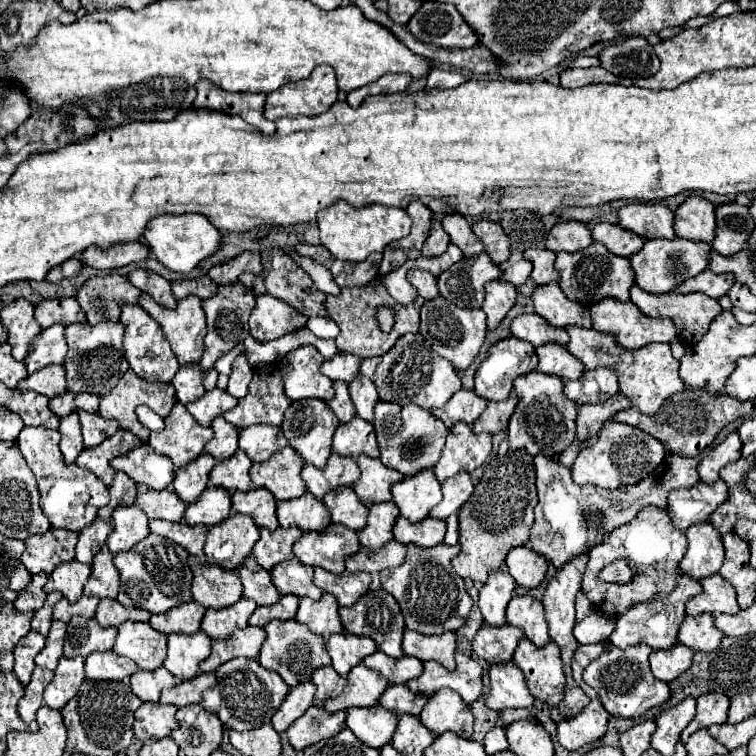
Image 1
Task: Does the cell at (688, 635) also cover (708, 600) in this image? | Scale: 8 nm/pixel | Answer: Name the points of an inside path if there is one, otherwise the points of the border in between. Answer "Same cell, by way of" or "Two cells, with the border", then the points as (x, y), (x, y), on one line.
Two cells, with the border (686, 615), (696, 617), (701, 616), (703, 613), (709, 613), (709, 615), (714, 616)

